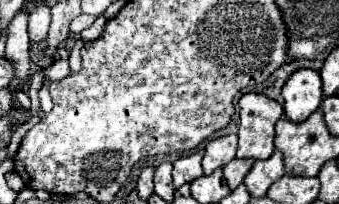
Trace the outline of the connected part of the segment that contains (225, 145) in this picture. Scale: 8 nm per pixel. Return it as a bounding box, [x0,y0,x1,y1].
[202,134,238,174]

